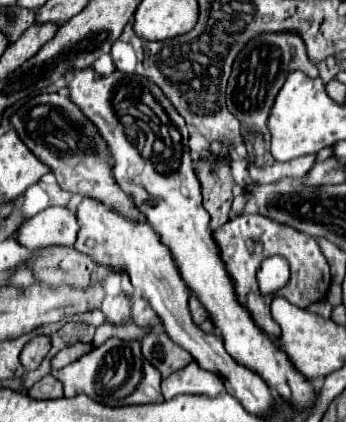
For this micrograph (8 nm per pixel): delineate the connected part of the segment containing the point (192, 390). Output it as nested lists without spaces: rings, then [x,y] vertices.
[[[197,362],[187,364],[185,368],[177,370],[169,378],[161,382],[161,390],[165,400],[171,400],[177,394],[207,394],[207,396],[217,396],[225,390],[221,378],[209,370],[201,370]]]

